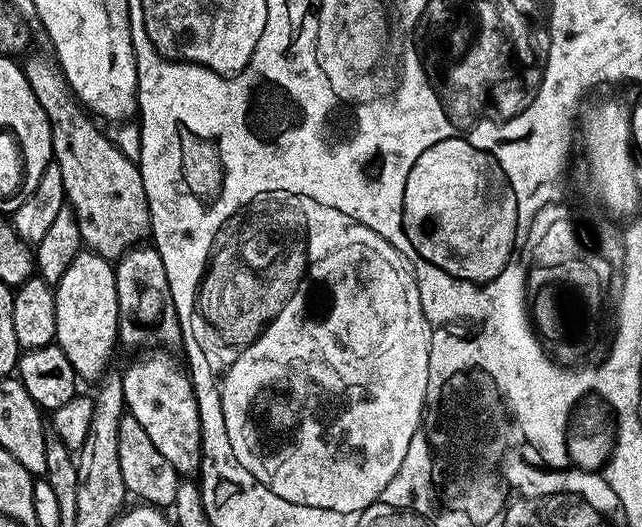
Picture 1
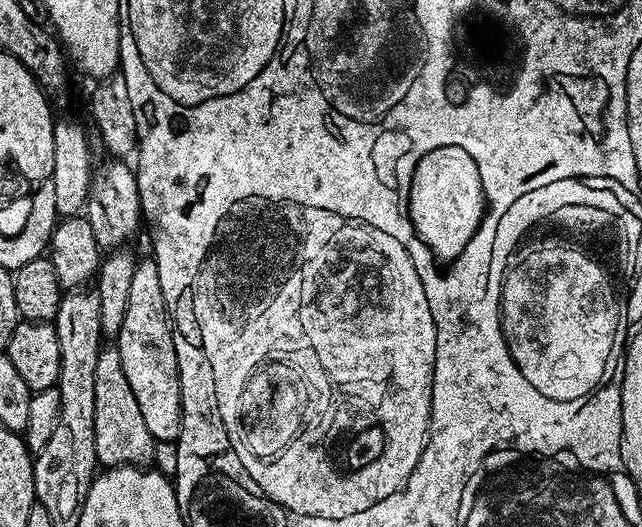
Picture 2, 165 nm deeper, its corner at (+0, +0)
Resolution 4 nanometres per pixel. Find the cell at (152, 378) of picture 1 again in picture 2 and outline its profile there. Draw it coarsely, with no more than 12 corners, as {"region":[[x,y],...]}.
{"region":[[141,259],[118,337],[157,440],[180,436],[173,327],[155,259]]}

